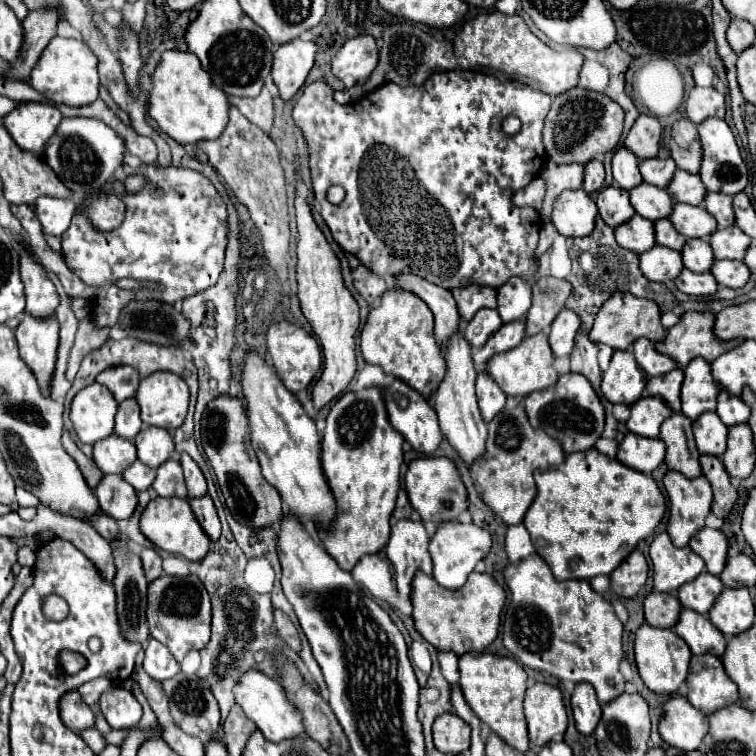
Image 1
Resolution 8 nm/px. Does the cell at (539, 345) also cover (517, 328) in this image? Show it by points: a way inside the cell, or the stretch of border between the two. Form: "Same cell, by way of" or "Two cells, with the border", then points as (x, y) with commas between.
Two cells, with the border (484, 369), (491, 360), (491, 357), (518, 347), (526, 336)

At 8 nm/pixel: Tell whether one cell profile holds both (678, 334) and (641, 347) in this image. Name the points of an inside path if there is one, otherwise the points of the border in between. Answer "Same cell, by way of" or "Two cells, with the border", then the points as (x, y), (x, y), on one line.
Two cells, with the border (654, 342), (657, 351), (660, 351), (661, 353), (664, 353), (665, 355), (669, 355), (669, 357), (672, 357), (678, 364), (680, 364), (680, 368)

